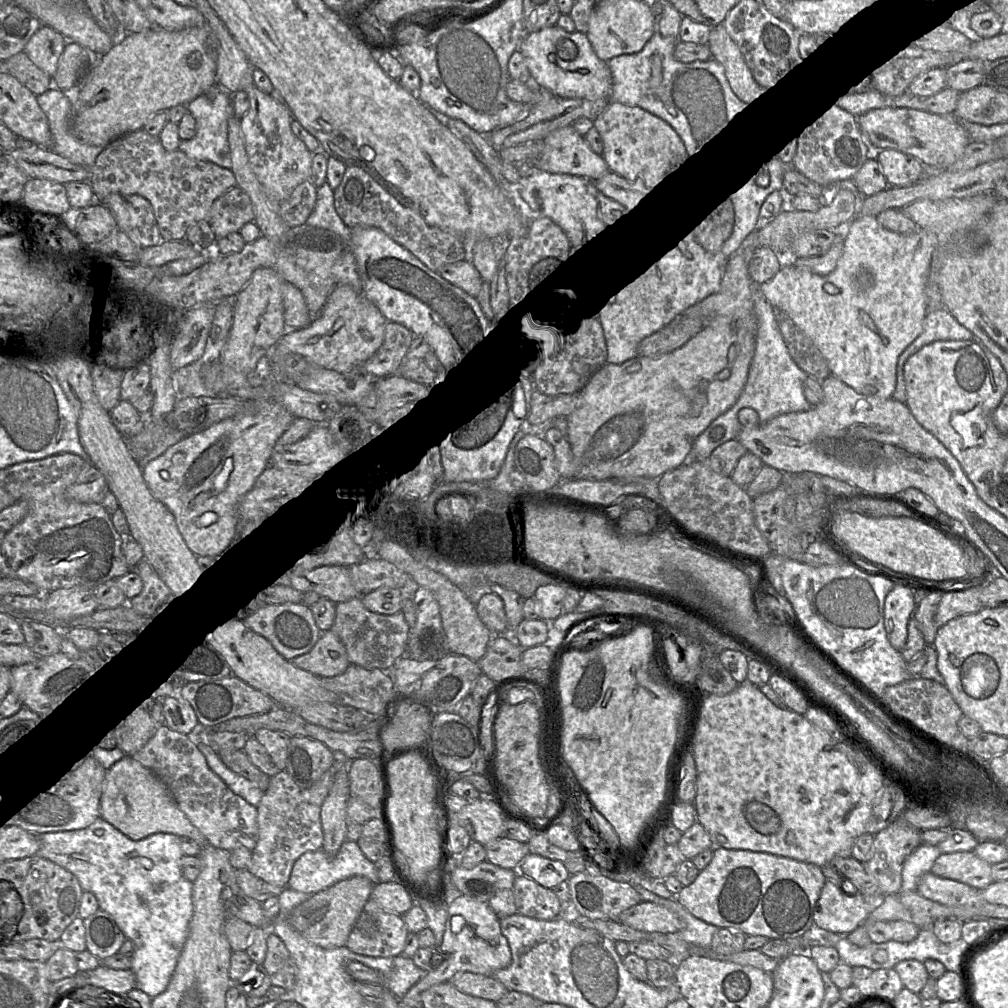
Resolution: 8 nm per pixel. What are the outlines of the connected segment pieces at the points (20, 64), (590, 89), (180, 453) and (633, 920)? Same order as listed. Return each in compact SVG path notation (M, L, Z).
M23 51L6 60L7 73L33 94L42 94L53 86L53 77L37 67Z
M556 24L527 33L520 43L519 51L535 87L546 89L560 98L610 99L611 70L608 63L597 56L586 34L578 31L570 33Z
M260 403L256 414L236 416L219 421L192 433L167 448L161 455L141 465L143 478L151 494L172 513L177 529L193 554L220 552L223 545L236 535L237 506L256 478L268 466L272 449L293 415L276 403Z
M642 901L624 910L618 921L646 933L677 933L682 929L682 922L675 913L653 902Z

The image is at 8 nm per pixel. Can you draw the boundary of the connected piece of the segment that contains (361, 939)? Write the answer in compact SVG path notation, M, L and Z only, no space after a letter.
M370 896L346 946L354 953L372 957L401 955L409 934L402 916L385 911Z

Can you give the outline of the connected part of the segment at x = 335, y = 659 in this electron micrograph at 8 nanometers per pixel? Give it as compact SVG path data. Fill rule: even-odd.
M330 629L321 632L319 640L306 654L291 660L298 668L318 677L335 677L350 666L345 646Z

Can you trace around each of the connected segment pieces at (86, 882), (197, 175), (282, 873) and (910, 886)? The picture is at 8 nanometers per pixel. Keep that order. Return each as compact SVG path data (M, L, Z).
M101 817L86 828L42 833L38 838L40 849L36 856L46 858L71 872L83 891L95 895L99 909L109 913L125 937L133 941L135 951L131 957L131 970L136 977L136 988L151 999L164 992L188 938L193 915L193 882L183 876L180 866L183 856L181 838L172 833L155 833L142 840L132 840Z
M144 129L127 133L110 142L97 156L90 169L88 179L97 202L110 194L133 194L147 199L152 206L162 240L172 241L185 238L188 227L197 221L208 221L212 203L226 190L236 186L236 179L230 169L222 168L212 162L188 157L179 149L166 151L159 136L148 134Z
M327 770L310 788L300 787L287 771L271 777L258 811L258 841L252 850L249 872L277 887L287 887L295 862L306 852L323 850L321 808L333 785L333 770Z
M923 843L913 850L903 864L901 892L917 892L920 877L930 872L940 855L941 852L937 846Z

